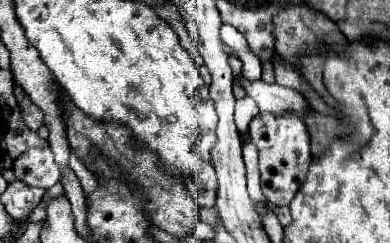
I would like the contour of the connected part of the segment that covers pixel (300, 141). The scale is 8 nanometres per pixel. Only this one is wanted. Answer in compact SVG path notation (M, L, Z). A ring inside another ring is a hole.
M259 113L249 123L251 139L259 151L259 175L261 189L273 207L289 205L293 195L305 181L307 169L311 165L311 147L309 147L309 131L305 121L299 117L275 117L275 113Z

